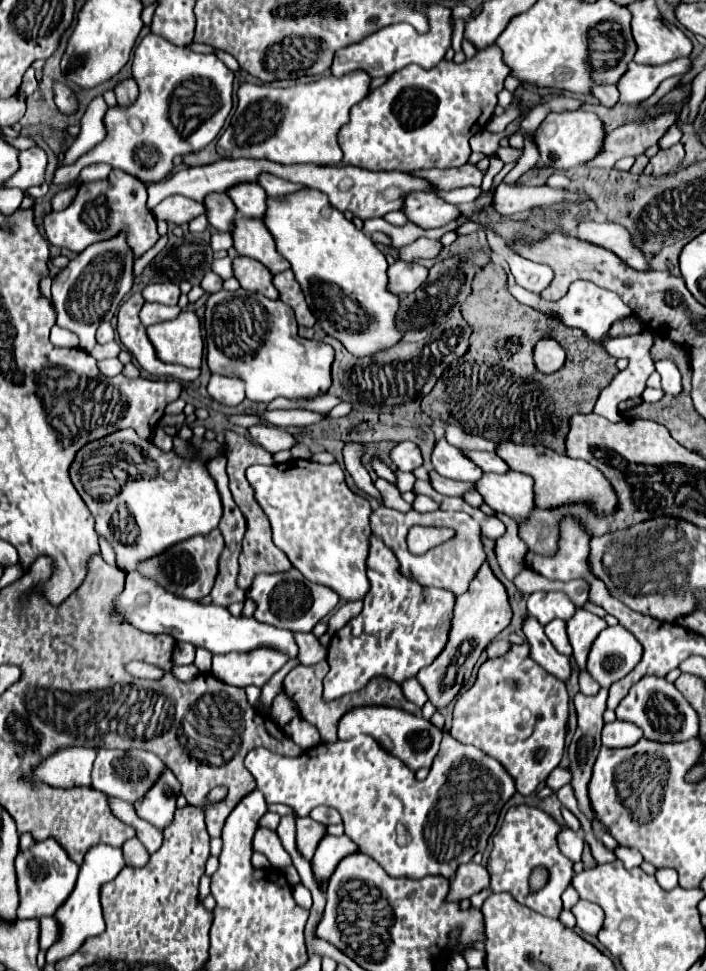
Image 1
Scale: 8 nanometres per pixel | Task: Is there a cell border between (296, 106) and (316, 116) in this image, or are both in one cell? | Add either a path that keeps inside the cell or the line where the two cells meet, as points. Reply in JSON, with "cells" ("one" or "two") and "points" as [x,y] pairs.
{"cells":"one","points":[[309,105]]}

